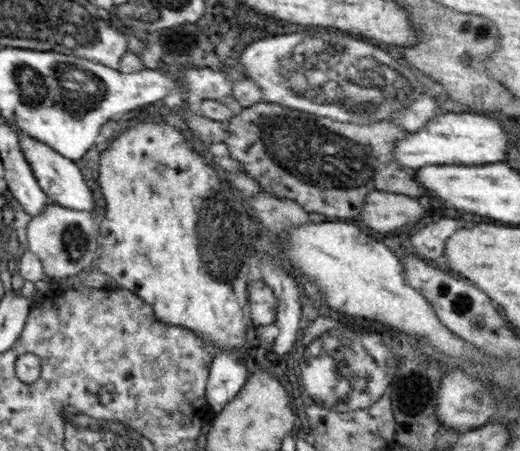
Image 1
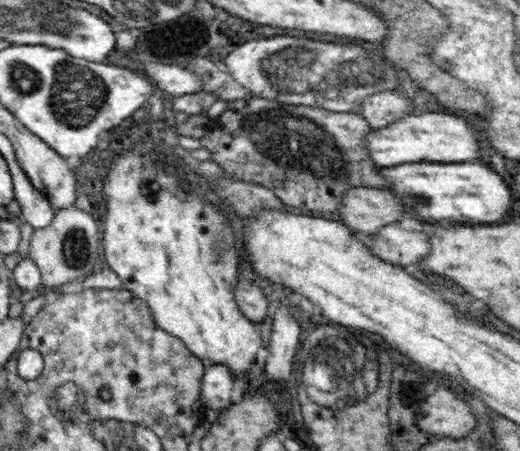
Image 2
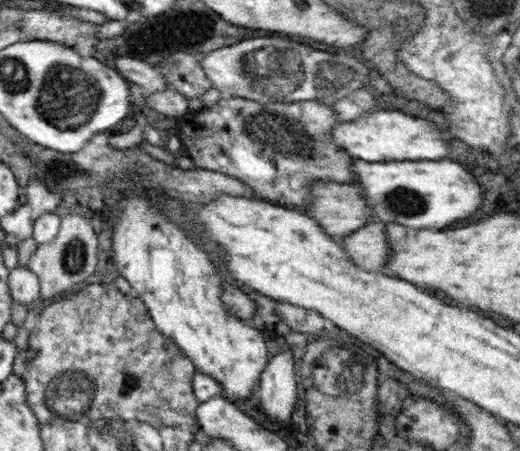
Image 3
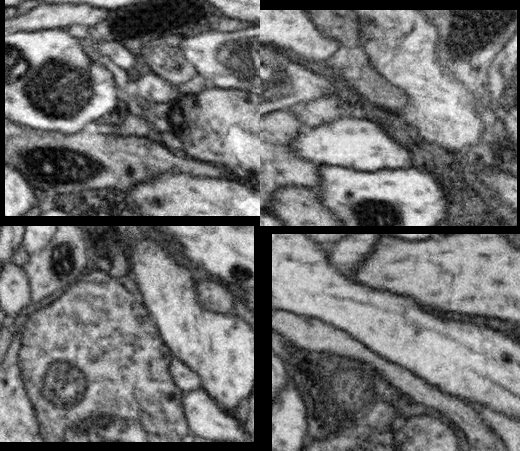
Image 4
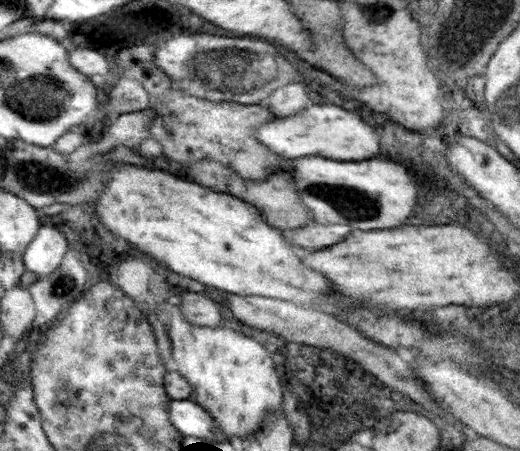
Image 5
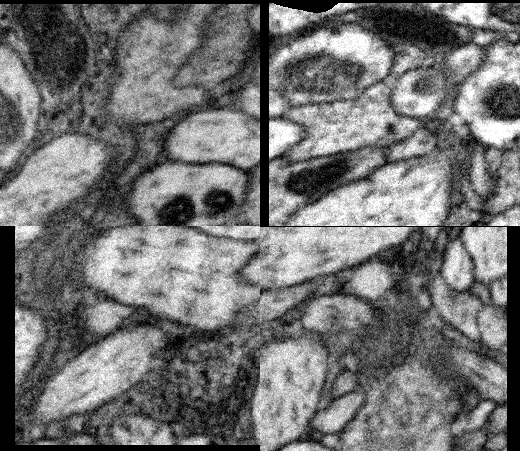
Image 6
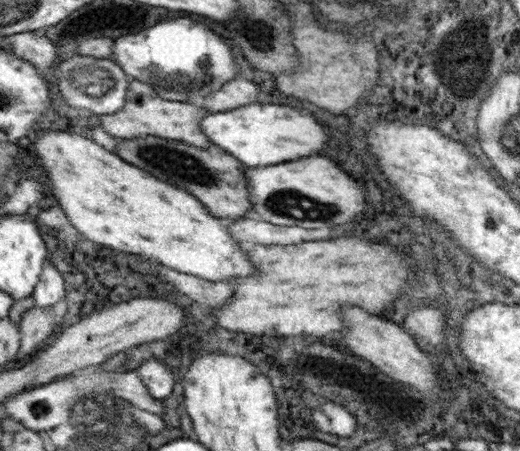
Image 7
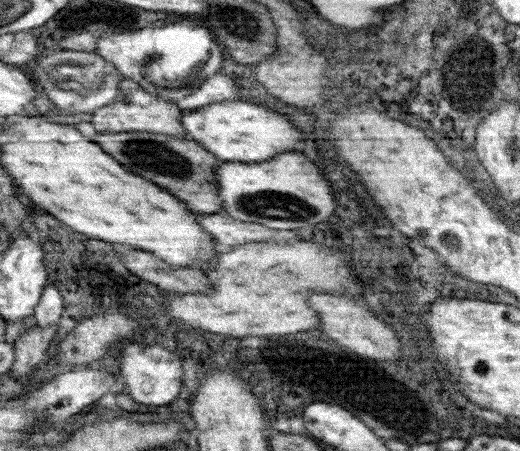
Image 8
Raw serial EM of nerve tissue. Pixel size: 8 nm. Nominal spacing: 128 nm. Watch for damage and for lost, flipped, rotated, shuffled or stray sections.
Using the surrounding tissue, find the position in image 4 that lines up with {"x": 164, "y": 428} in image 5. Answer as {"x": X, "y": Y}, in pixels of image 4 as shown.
{"x": 158, "y": 419}

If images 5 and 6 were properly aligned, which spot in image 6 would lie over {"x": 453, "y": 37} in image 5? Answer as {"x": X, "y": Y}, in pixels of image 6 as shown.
{"x": 65, "y": 41}

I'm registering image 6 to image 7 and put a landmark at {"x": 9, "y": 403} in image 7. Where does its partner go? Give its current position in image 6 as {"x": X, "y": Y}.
{"x": 496, "y": 404}

